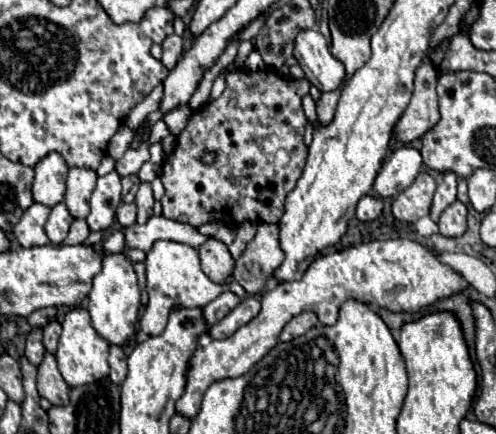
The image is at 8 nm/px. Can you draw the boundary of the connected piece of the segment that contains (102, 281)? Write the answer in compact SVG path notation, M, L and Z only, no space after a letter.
M124 252L104 254L102 270L100 274L94 276L94 284L88 294L88 312L92 318L92 326L110 344L124 346L128 338L136 332L138 310L140 310L140 288L132 260Z

